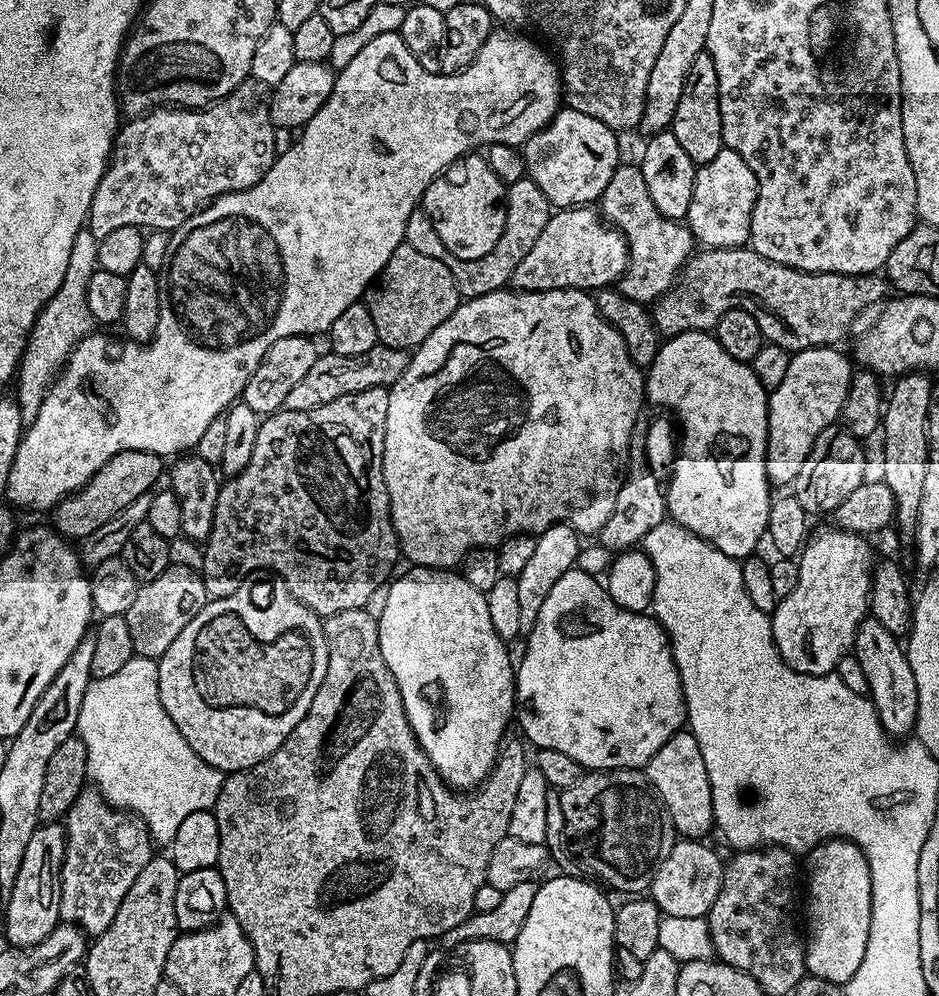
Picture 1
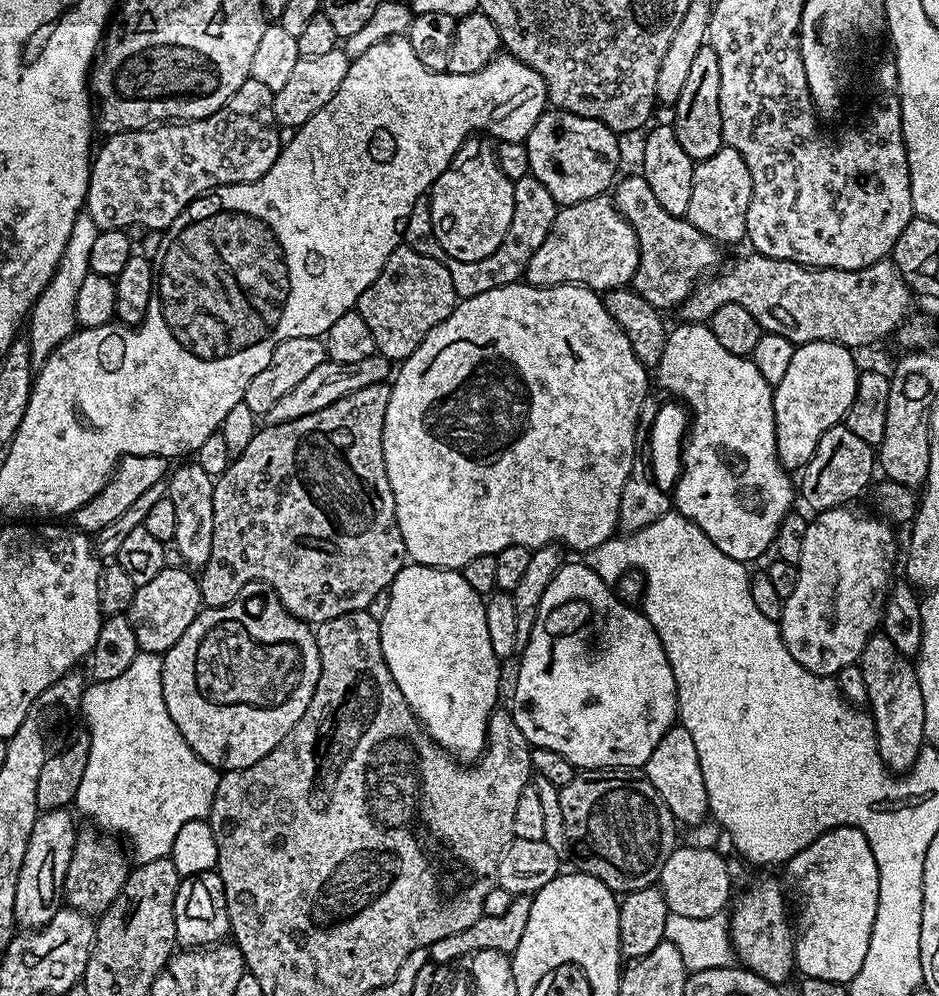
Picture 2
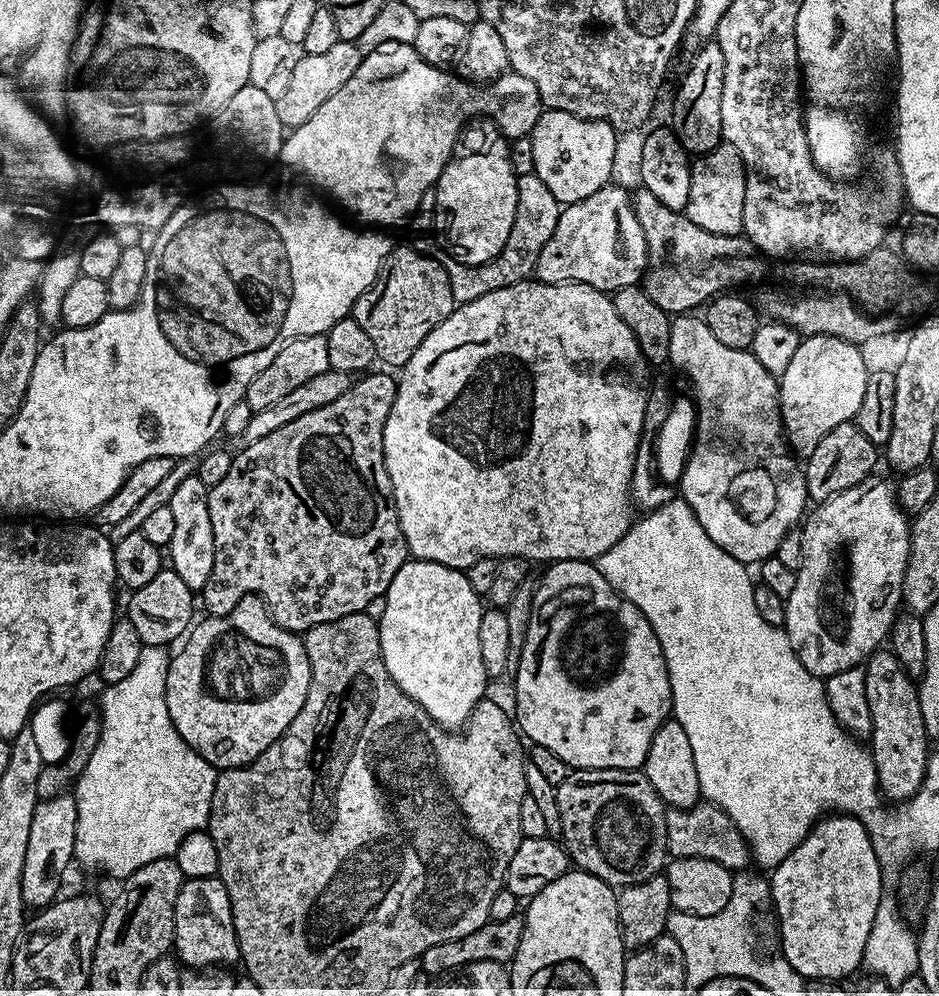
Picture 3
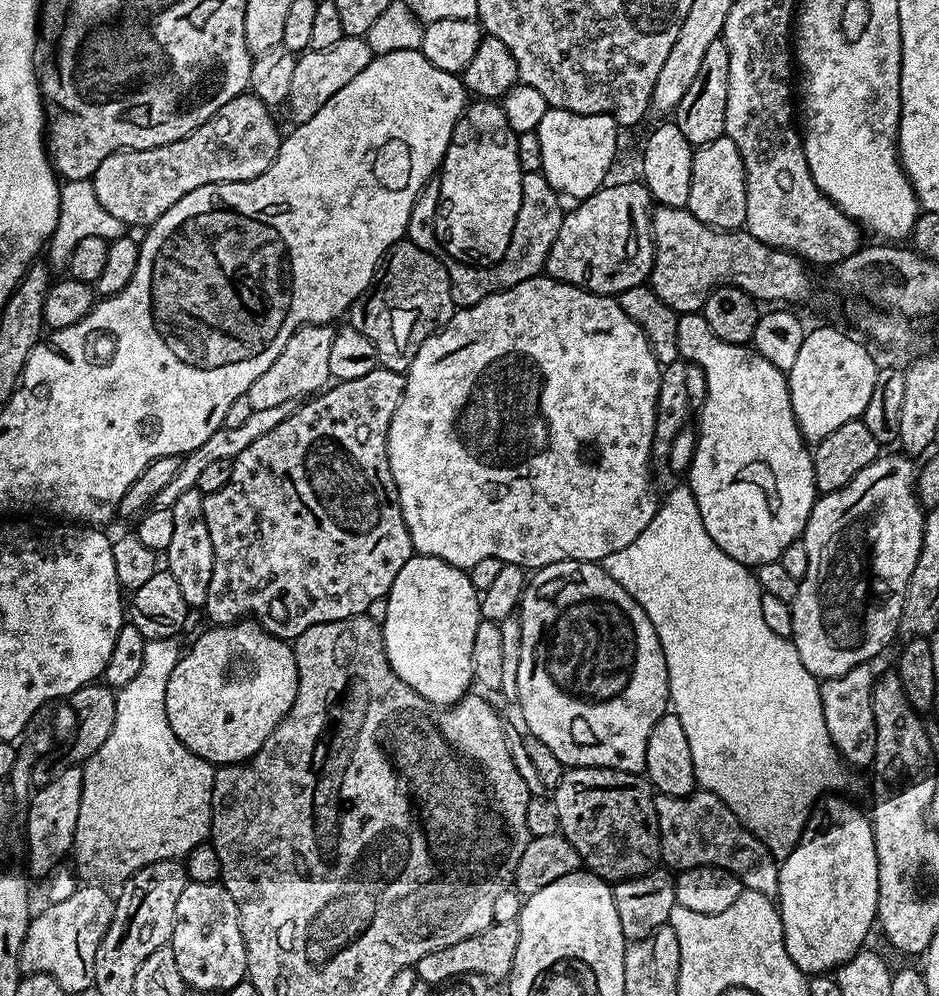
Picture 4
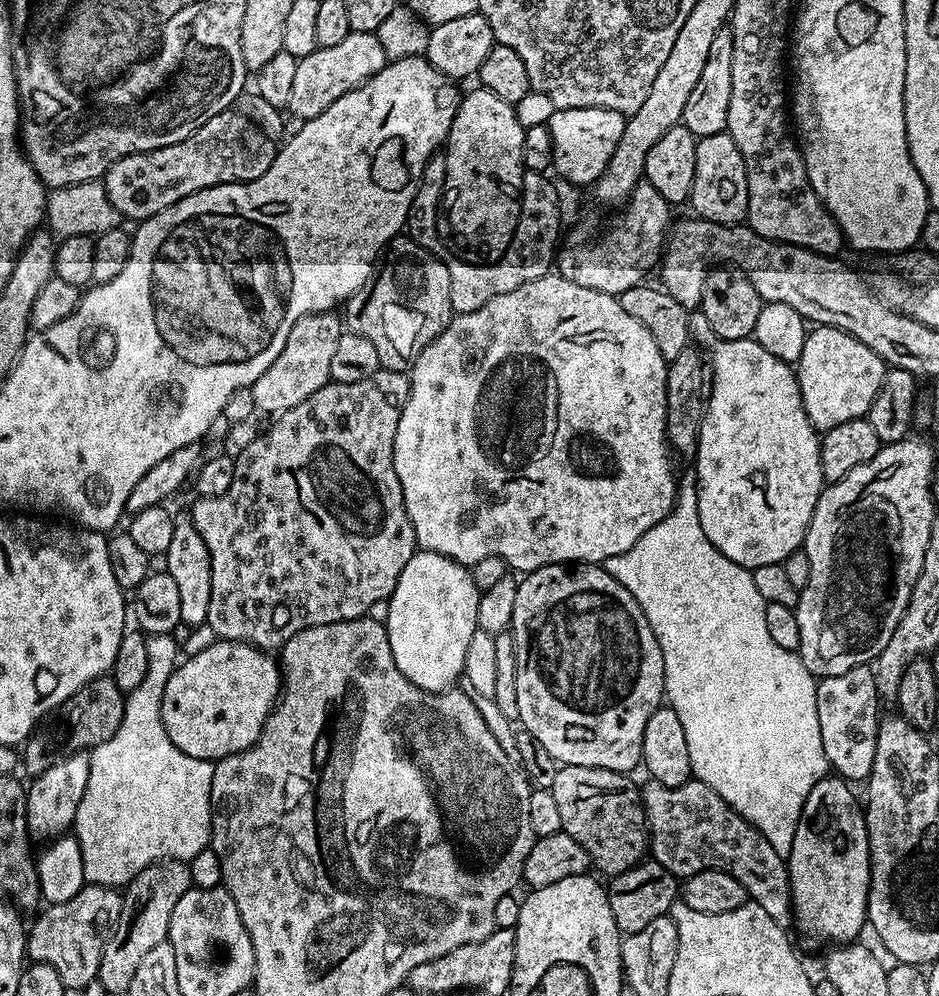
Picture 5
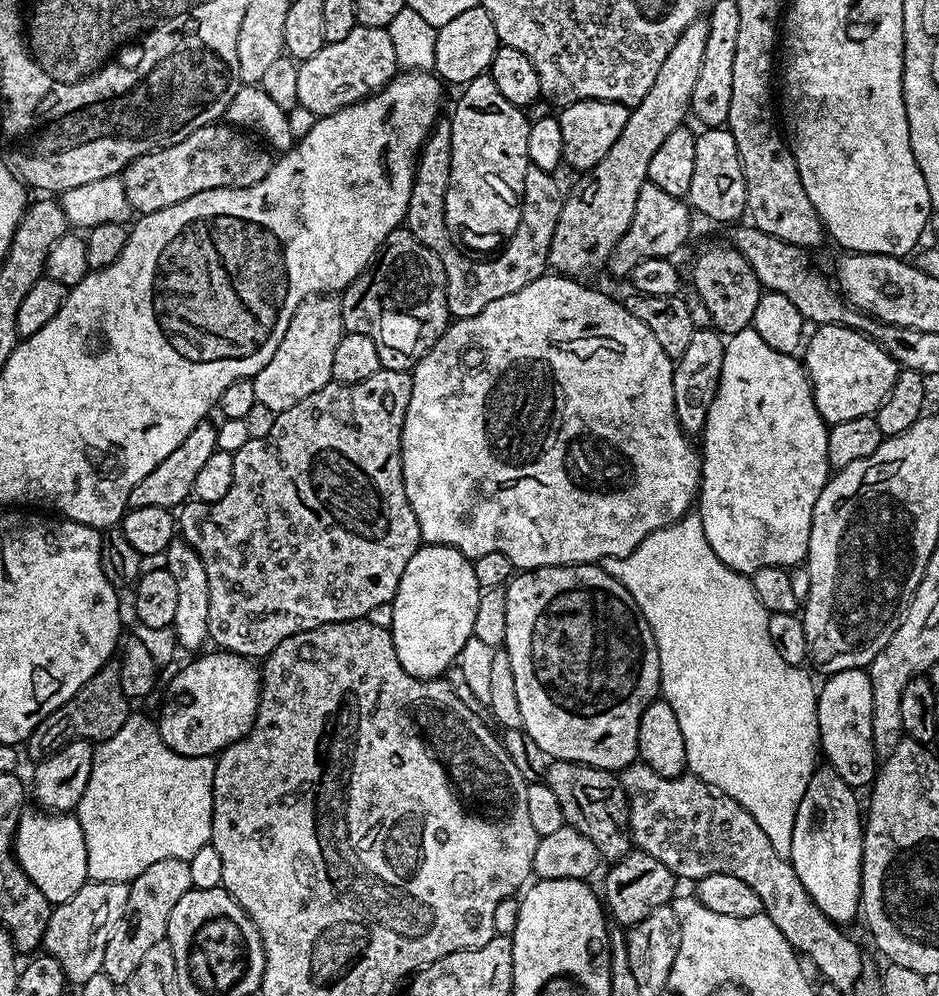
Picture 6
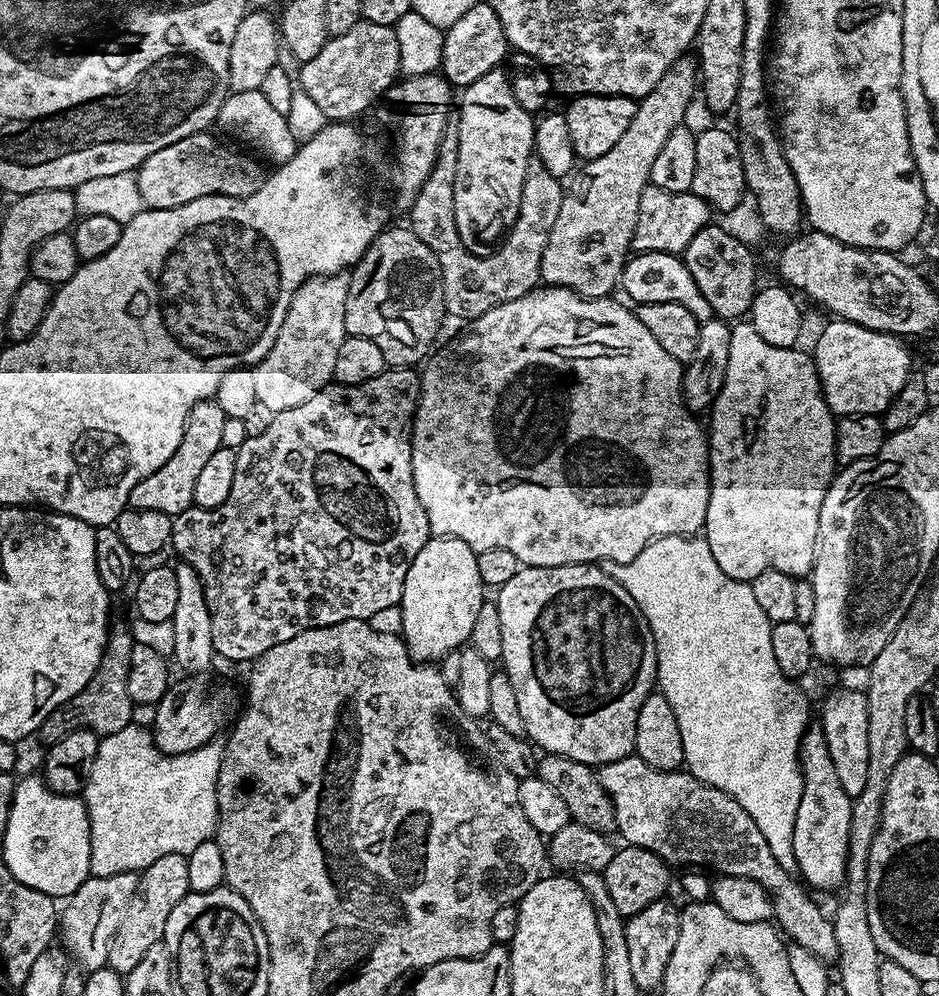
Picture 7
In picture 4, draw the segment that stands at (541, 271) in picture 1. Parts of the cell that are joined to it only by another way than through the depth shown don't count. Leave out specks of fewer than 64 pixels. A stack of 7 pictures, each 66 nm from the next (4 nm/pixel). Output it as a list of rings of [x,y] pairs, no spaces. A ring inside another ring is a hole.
[[[643,182],[636,184],[605,183],[603,188],[590,194],[575,205],[576,209],[565,211],[562,230],[550,246],[550,254],[544,263],[544,272],[554,280],[573,284],[586,292],[597,292],[600,296],[619,297],[622,290],[645,283],[652,275],[652,209],[654,201]]]

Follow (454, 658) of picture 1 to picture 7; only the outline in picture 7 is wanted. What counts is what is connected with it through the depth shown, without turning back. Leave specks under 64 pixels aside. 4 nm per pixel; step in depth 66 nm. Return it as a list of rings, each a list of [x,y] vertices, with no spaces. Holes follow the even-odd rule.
[[[432,536],[418,550],[418,558],[410,562],[410,570],[406,574],[406,582],[402,590],[399,605],[402,610],[402,635],[408,646],[408,653],[417,662],[436,662],[439,656],[447,652],[455,653],[463,649],[470,641],[470,630],[474,630],[478,610],[486,602],[486,589],[482,582],[482,574],[478,574],[476,551],[466,542],[458,542],[458,538]]]

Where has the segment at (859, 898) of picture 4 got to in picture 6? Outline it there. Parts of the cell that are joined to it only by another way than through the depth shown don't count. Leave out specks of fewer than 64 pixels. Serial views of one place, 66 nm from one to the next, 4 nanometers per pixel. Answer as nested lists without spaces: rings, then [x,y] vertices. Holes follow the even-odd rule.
[[[817,767],[806,786],[806,794],[802,794],[802,802],[798,802],[798,814],[794,818],[792,831],[791,862],[802,886],[806,886],[806,894],[826,914],[826,918],[835,924],[848,926],[852,919],[857,919],[860,907],[860,879],[862,878],[862,842],[864,841],[864,820],[862,804],[856,801],[857,793],[832,768]]]

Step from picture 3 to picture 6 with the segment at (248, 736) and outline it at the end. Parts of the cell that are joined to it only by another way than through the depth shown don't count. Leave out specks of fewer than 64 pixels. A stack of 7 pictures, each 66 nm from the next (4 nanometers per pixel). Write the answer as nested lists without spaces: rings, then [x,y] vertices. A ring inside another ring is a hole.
[[[211,650],[205,656],[197,655],[197,660],[192,660],[172,681],[164,692],[164,701],[160,704],[160,716],[158,715],[158,727],[162,734],[162,742],[170,746],[183,756],[211,756],[229,748],[234,742],[238,742],[252,729],[252,723],[256,717],[256,711],[260,705],[260,678],[261,669],[256,668],[251,659],[239,656],[233,652],[223,650]]]

